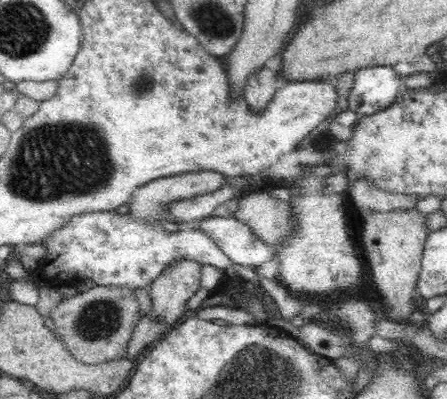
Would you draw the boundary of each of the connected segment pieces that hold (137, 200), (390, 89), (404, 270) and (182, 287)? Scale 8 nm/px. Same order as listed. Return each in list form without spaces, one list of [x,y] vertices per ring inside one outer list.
[[[198,170],[198,172],[186,172],[186,174],[176,174],[168,178],[159,178],[138,187],[129,200],[129,209],[126,211],[132,214],[133,218],[153,219],[153,222],[168,222],[168,211],[166,204],[176,202],[176,200],[186,200],[192,196],[208,194],[218,190],[222,185],[227,184],[226,178],[219,172],[208,172],[207,170]]]
[[[364,67],[356,71],[347,108],[361,117],[380,112],[395,101],[401,80],[392,67]]]
[[[419,210],[374,211],[370,213],[360,229],[360,237],[365,260],[370,267],[370,279],[374,291],[378,293],[382,304],[390,310],[386,312],[388,320],[396,324],[410,324],[410,316],[418,309],[415,304],[417,285],[421,272],[422,252],[427,239],[424,219],[428,215]]]
[[[192,261],[174,262],[173,265],[168,266],[168,268],[164,270],[164,272],[158,276],[158,278],[156,278],[150,286],[148,286],[149,294],[152,300],[150,315],[154,321],[158,321],[159,325],[163,326],[167,331],[170,330],[168,329],[168,326],[172,326],[172,324],[176,325],[176,322],[178,322],[182,316],[189,313],[186,305],[199,289],[202,267],[202,265]]]

